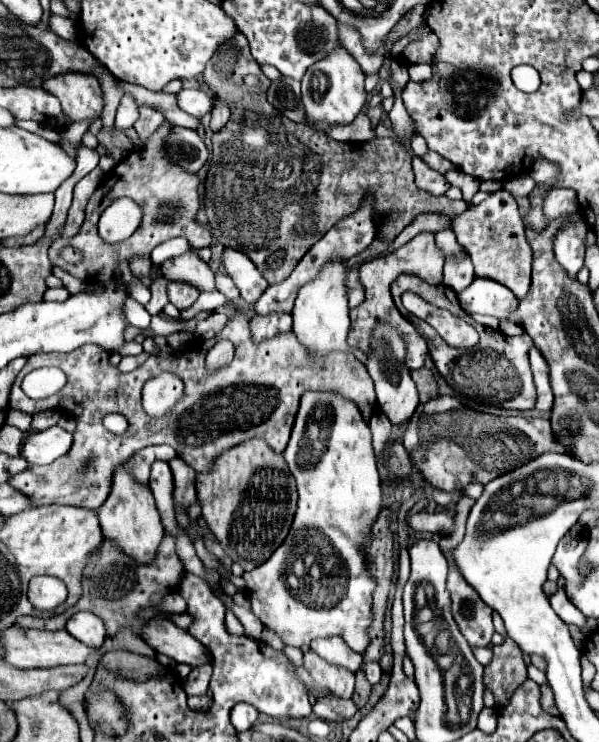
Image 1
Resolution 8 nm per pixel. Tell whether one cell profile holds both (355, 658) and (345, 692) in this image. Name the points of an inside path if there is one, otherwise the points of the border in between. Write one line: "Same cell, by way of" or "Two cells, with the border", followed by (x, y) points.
Two cells, with the border (309, 649), (313, 650), (327, 663), (344, 667), (355, 674)

